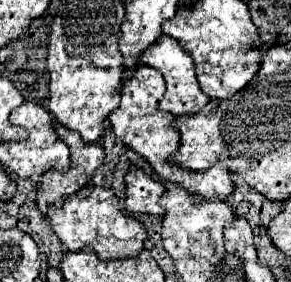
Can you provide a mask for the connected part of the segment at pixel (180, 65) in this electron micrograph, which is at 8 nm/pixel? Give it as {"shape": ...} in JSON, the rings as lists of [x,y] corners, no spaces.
{"shape":[[[161,34],[155,44],[151,44],[149,48],[145,48],[145,52],[141,52],[139,56],[141,64],[147,64],[155,70],[159,70],[167,82],[167,94],[163,96],[163,100],[159,102],[159,108],[173,114],[173,116],[185,116],[185,114],[195,114],[197,106],[205,106],[209,102],[209,96],[201,92],[199,82],[195,78],[195,68],[193,68],[193,58],[179,46],[177,40],[173,40],[167,34]]]}

